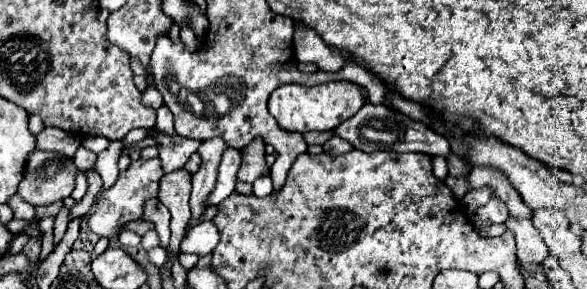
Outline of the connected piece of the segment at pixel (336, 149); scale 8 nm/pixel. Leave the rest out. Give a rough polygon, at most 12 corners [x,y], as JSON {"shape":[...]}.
{"shape":[[339,137],[323,145],[329,155],[343,155],[351,151],[353,145]]}

